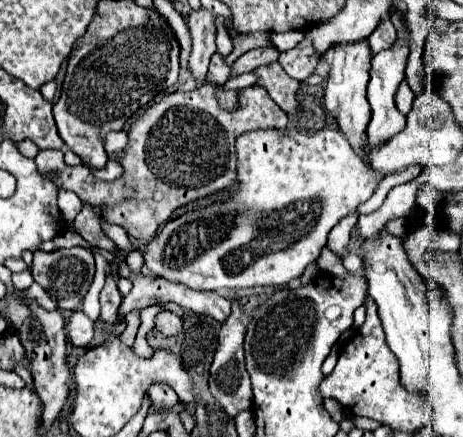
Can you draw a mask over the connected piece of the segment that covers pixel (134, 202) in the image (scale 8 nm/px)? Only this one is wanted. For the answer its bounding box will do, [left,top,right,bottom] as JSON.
[36,84,288,242]

